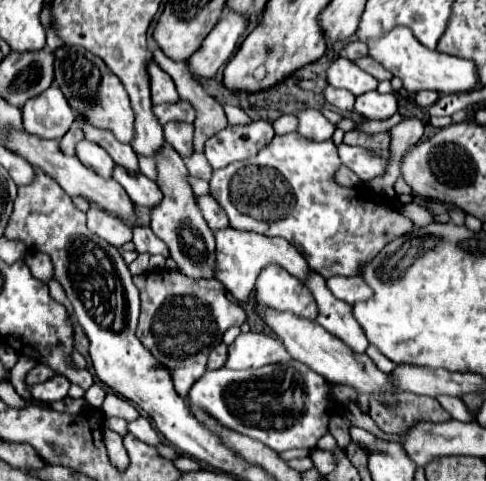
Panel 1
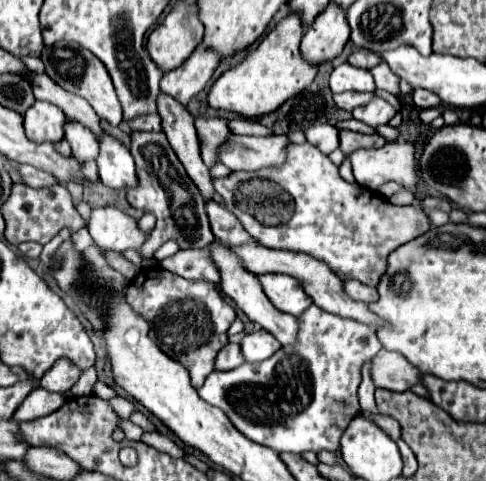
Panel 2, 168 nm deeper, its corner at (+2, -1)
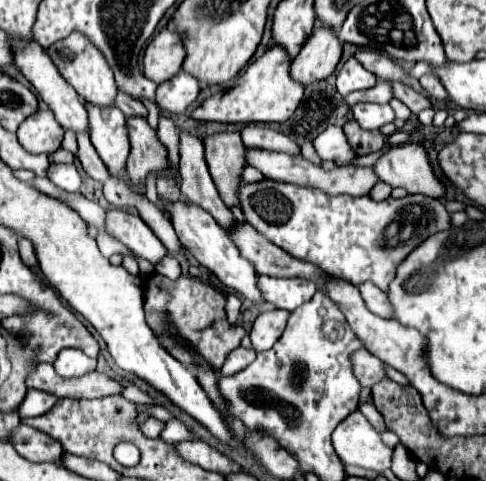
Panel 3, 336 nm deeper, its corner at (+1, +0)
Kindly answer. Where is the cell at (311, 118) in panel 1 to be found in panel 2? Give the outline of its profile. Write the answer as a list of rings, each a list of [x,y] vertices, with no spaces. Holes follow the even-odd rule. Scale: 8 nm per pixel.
[[[328,122],[312,124],[310,128],[306,128],[304,134],[306,140],[316,148],[320,148],[324,154],[330,154],[334,148],[338,148],[338,130]]]

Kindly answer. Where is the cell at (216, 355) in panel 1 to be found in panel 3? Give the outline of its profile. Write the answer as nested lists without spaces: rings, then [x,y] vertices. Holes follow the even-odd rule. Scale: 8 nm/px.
[[[237,347],[233,353],[229,353],[225,365],[221,367],[221,375],[233,375],[233,373],[239,373],[239,371],[245,369],[253,359],[255,359],[255,351],[253,351],[253,349]]]

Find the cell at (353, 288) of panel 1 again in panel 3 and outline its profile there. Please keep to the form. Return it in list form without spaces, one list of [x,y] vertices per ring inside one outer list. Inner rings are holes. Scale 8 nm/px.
[[[373,283],[359,285],[359,291],[361,291],[361,297],[363,297],[367,309],[371,309],[379,317],[387,317],[387,319],[393,317],[393,305],[389,303],[385,291],[377,289]]]

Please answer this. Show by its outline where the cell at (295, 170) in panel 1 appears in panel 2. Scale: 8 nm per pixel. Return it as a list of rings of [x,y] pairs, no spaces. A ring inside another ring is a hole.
[[[310,142],[288,144],[286,160],[282,166],[260,168],[256,172],[232,172],[214,180],[216,192],[222,196],[224,206],[240,220],[244,230],[262,246],[296,250],[322,260],[332,272],[342,278],[360,280],[366,286],[376,286],[380,274],[384,274],[386,256],[398,246],[414,240],[430,228],[426,212],[418,204],[394,206],[378,192],[372,192],[360,184],[348,184],[340,178],[338,166]]]

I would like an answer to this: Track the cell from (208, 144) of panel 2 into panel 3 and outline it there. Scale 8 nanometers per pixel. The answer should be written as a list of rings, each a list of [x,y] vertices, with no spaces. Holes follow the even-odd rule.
[[[217,133],[213,137],[207,137],[205,139],[205,161],[207,161],[209,173],[213,177],[213,183],[219,189],[219,195],[221,195],[223,203],[227,207],[239,205],[237,189],[239,189],[239,183],[241,183],[241,173],[247,167],[247,163],[245,163],[245,147],[241,143],[239,133]]]

